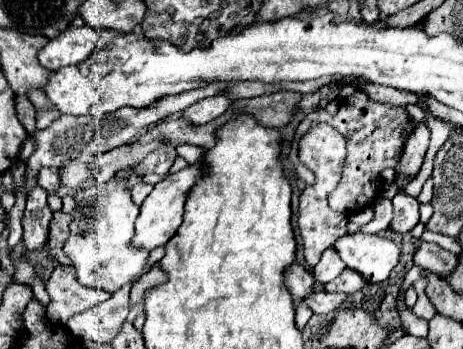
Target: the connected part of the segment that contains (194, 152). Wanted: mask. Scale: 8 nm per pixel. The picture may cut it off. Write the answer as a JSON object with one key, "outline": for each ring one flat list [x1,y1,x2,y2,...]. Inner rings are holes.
{"outline":[[180,144,180,148,178,148,178,156,186,158,186,160,188,160,188,164,194,164,194,162,198,162,198,154,204,154,204,150,200,150,198,146]]}

